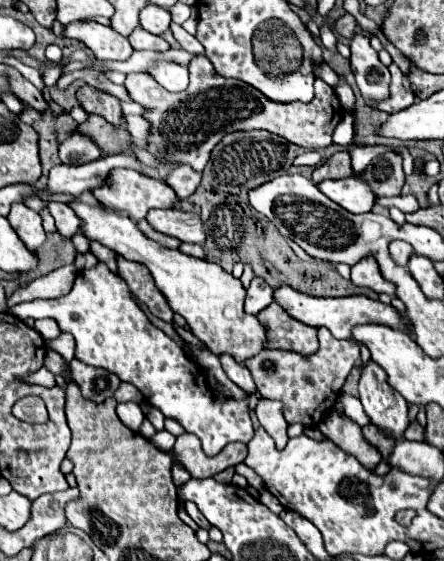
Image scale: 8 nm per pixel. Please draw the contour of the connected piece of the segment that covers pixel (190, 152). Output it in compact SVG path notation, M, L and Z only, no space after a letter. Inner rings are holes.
M206 55L192 59L190 85L182 93L168 93L146 73L130 73L124 83L130 99L146 109L144 119L150 123L148 151L162 157L166 165L190 165L194 171L204 169L212 147L228 131L264 129L304 149L320 149L332 143L332 133L344 117L334 89L322 79L316 79L316 97L312 103L272 103L254 87L216 75Z

